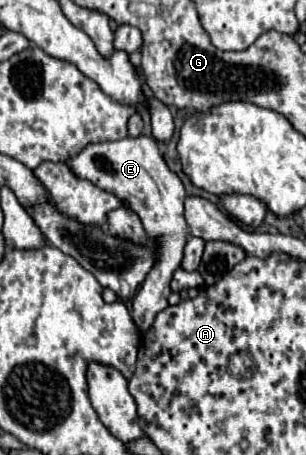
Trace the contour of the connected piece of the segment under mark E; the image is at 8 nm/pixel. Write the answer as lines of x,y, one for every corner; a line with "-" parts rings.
144,135
136,139
124,137
114,143
88,145
68,163
70,167
74,167
74,171
78,171
78,175
82,175
82,179
90,179
92,183
98,183
98,187
102,187
104,191
114,191
114,195
118,195
120,199
126,199
130,203
130,209
142,219
148,239
152,239
156,247
158,259
152,271
146,275
142,287
138,289
132,305
138,329
146,331
146,327
150,327
150,323
154,321
154,315
168,307
172,273
180,267
182,249
188,239
184,221
184,185
178,175
172,173
164,163
162,155
158,153
156,141

